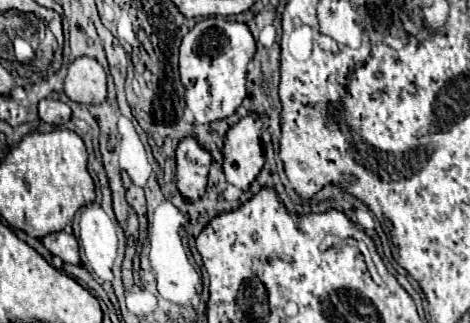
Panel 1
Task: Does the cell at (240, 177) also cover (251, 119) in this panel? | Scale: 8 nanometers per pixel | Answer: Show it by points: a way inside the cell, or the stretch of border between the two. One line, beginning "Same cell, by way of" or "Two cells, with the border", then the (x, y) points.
Same cell, by way of (243, 148)

